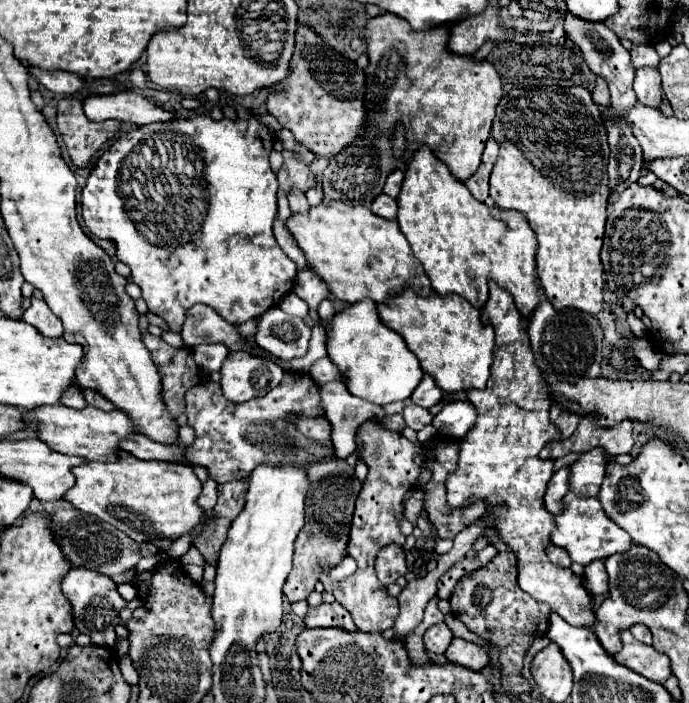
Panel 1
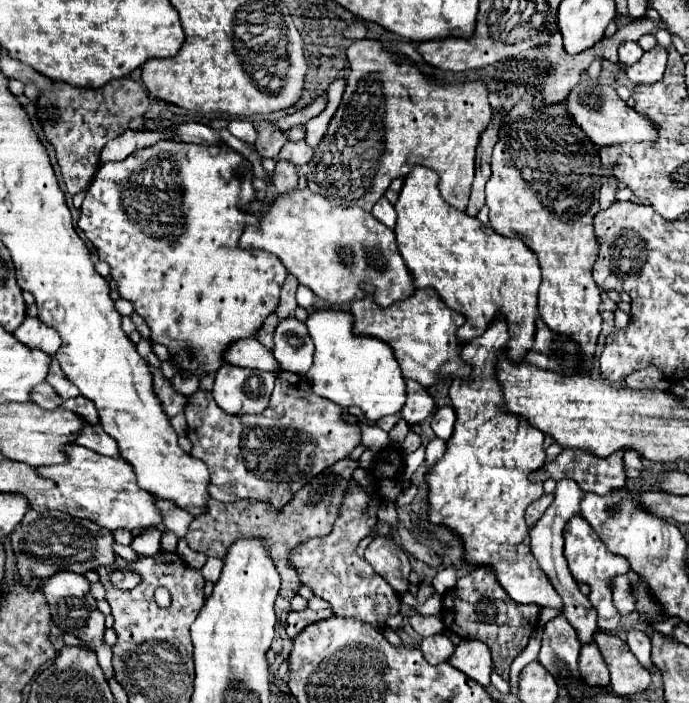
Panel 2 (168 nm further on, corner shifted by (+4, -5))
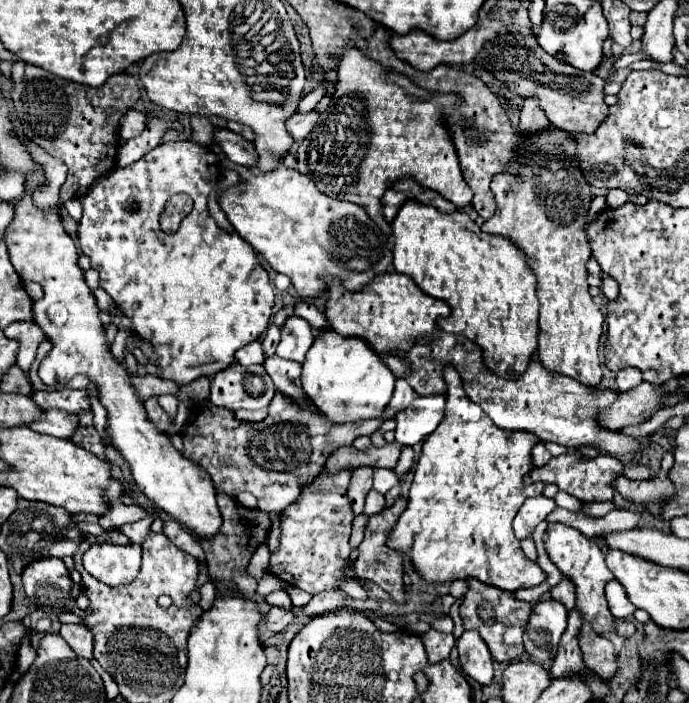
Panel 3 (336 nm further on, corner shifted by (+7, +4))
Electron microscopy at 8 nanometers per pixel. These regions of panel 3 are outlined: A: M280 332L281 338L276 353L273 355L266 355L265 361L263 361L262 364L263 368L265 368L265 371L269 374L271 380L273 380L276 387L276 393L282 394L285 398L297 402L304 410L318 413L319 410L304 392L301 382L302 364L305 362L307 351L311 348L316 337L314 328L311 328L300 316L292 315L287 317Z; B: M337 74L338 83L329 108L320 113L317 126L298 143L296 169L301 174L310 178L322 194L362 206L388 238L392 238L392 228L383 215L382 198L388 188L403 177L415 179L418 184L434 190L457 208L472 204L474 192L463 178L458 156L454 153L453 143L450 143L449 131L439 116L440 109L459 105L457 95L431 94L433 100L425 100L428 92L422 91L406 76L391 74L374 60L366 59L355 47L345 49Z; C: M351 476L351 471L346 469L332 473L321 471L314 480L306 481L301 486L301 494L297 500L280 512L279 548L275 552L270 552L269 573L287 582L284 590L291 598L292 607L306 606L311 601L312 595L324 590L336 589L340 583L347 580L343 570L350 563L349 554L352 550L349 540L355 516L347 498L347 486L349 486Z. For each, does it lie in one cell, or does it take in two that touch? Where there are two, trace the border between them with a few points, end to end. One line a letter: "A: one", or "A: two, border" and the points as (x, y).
A: two, border (275, 353), (289, 360), (297, 361), (301, 365)
B: one
C: two, border (287, 584), (291, 583), (312, 594)

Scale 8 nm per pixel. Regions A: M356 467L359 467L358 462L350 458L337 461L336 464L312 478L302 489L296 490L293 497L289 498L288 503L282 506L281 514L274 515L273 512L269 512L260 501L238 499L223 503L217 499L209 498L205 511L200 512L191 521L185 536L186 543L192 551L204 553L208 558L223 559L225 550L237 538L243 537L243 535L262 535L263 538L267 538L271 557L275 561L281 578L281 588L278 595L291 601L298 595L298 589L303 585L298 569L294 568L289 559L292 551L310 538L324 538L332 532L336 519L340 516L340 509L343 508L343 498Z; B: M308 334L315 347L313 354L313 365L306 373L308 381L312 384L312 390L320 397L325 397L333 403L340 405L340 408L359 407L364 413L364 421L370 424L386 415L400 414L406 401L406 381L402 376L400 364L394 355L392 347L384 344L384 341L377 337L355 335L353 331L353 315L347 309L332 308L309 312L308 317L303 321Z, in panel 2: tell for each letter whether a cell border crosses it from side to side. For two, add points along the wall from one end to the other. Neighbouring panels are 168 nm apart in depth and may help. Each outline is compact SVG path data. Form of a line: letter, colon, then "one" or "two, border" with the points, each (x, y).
A: one
B: one

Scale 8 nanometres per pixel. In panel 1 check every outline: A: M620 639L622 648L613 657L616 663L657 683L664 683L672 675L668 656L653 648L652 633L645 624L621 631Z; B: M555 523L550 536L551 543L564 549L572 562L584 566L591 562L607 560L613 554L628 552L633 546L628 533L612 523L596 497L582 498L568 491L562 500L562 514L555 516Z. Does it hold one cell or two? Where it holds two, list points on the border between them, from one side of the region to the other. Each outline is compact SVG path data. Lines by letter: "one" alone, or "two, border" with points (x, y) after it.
A: two, border (629, 629), (639, 641), (652, 645)
B: one

